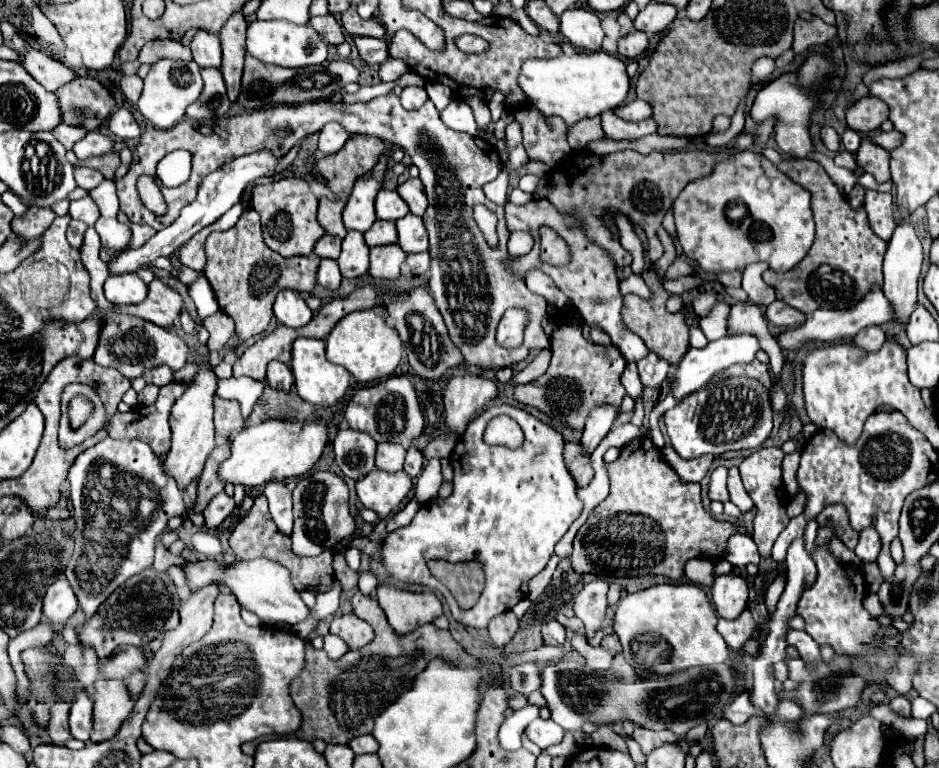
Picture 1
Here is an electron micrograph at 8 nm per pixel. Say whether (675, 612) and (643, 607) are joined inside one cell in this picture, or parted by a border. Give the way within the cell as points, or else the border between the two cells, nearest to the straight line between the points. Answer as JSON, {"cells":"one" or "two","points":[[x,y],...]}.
{"cells":"one","points":[[657,612]]}

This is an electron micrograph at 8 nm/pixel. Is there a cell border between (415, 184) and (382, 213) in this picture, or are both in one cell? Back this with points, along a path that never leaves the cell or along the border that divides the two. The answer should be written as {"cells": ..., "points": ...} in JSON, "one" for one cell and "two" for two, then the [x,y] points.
{"cells":"two","points":[[396,190],[397,193],[399,193],[399,195],[403,198],[403,201],[405,201],[405,203],[407,203],[407,205],[409,206],[410,212]]}

